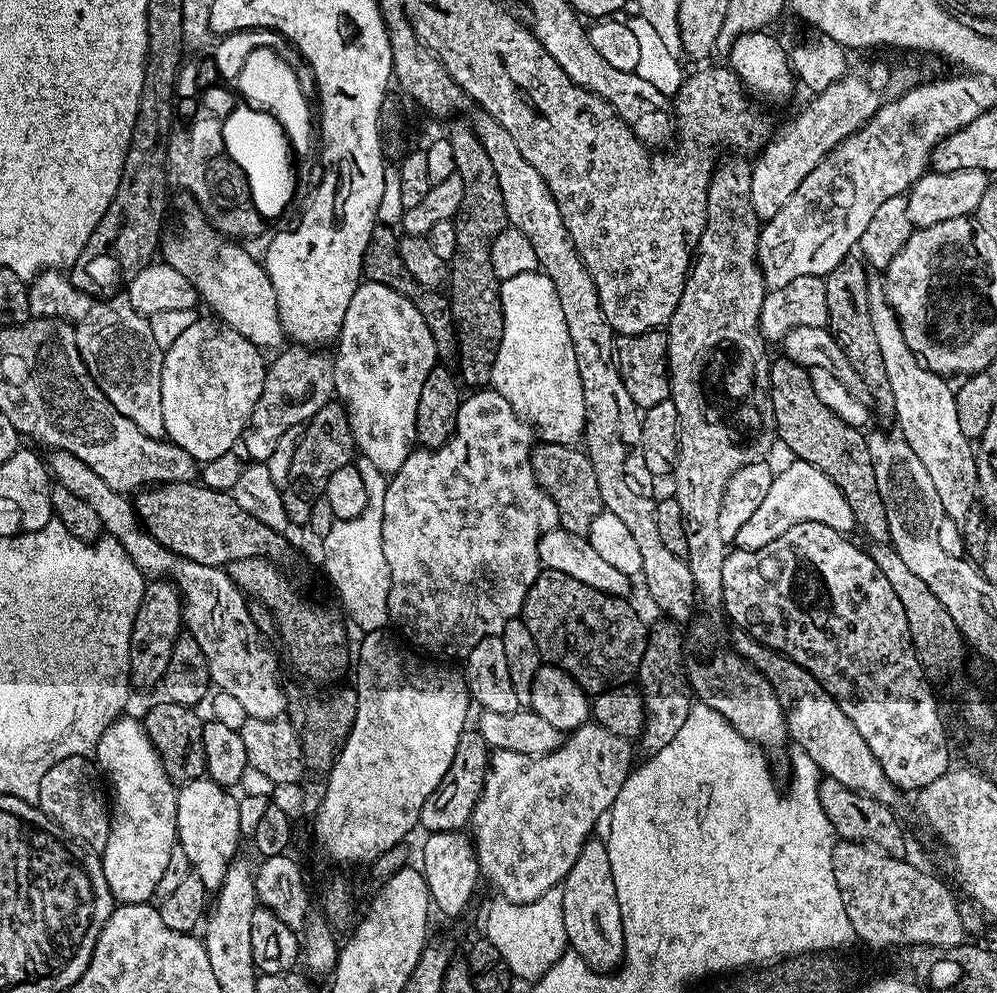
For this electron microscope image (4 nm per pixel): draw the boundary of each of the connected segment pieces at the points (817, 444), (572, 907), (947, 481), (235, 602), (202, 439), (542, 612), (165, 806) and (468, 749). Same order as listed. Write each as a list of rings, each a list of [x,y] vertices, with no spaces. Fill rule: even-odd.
[[[785,358],[773,359],[768,373],[772,383],[772,405],[779,443],[785,444],[795,459],[818,466],[844,492],[850,502],[857,525],[869,536],[869,541],[888,540],[888,519],[882,494],[878,490],[878,478],[874,478],[874,462],[868,449],[868,436],[861,429],[850,426],[818,399],[814,382],[810,382],[808,369]]]
[[[590,838],[585,841],[574,866],[561,881],[562,920],[565,927],[568,945],[587,962],[588,967],[605,974],[615,971],[624,961],[625,934],[622,933],[621,907],[617,902],[617,891],[614,887],[613,870],[610,868],[609,852],[605,841]]]
[[[869,291],[868,301],[874,334],[882,350],[882,362],[886,362],[886,378],[890,378],[890,390],[894,394],[894,418],[900,422],[899,435],[908,443],[910,450],[918,454],[922,466],[926,466],[926,474],[930,474],[934,490],[938,490],[938,502],[942,502],[945,517],[963,525],[966,514],[970,514],[970,506],[978,500],[978,474],[973,441],[968,440],[966,434],[962,434],[962,426],[958,426],[953,385],[948,385],[951,383],[945,377],[924,367],[920,357],[906,346],[900,320],[884,299],[883,291]]]
[[[52,450],[47,453],[46,463],[48,471],[54,477],[55,483],[66,490],[74,490],[78,498],[86,498],[90,502],[91,508],[98,513],[98,518],[102,522],[104,532],[111,539],[118,541],[126,554],[130,554],[130,562],[138,566],[138,570],[145,578],[163,578],[169,582],[174,582],[175,587],[180,593],[182,601],[182,624],[186,629],[187,635],[198,642],[198,647],[202,649],[202,654],[206,654],[208,663],[208,674],[211,683],[217,689],[234,697],[246,710],[246,714],[253,720],[275,720],[283,717],[286,712],[286,692],[280,689],[280,680],[276,677],[276,660],[272,657],[272,652],[267,643],[261,641],[260,635],[256,633],[254,622],[248,613],[248,600],[240,587],[228,577],[227,571],[223,567],[215,568],[199,564],[193,560],[187,560],[184,556],[174,554],[172,549],[162,546],[152,537],[151,532],[140,523],[140,516],[136,513],[135,503],[125,493],[116,492],[86,462],[74,458],[69,452]]]
[[[198,318],[190,326],[186,326],[186,331],[178,337],[178,342],[170,346],[164,352],[164,365],[162,366],[162,418],[164,419],[164,436],[171,443],[177,444],[186,454],[190,454],[193,460],[203,462],[203,460],[216,460],[219,456],[224,456],[232,447],[237,447],[240,435],[244,432],[244,427],[248,425],[250,414],[254,414],[254,405],[258,403],[258,394],[262,394],[262,382],[264,381],[264,370],[266,367],[265,353],[254,346],[238,330],[234,330],[230,325],[221,322],[219,319],[204,320]]]
[[[544,568],[534,578],[534,586],[524,599],[522,619],[530,638],[534,640],[536,653],[545,665],[560,668],[575,680],[578,687],[589,694],[605,692],[607,688],[629,683],[639,673],[642,654],[646,650],[649,629],[644,628],[640,616],[628,605],[627,599],[610,596],[599,592],[586,582],[578,582],[578,578],[570,578],[570,574],[562,574],[562,570]]]
[[[121,715],[119,720],[112,721],[112,725],[102,734],[94,753],[95,763],[106,777],[106,784],[110,789],[110,834],[102,853],[102,863],[106,874],[106,886],[110,886],[113,901],[121,904],[146,904],[155,897],[156,887],[165,873],[171,851],[178,845],[178,788],[166,774],[143,723],[137,717],[135,720],[128,715]]]
[[[466,730],[462,733],[458,738],[458,750],[454,750],[454,762],[450,762],[450,770],[446,770],[438,790],[426,798],[420,811],[419,827],[425,828],[425,833],[458,832],[469,827],[472,811],[482,794],[489,755],[488,743],[481,738],[479,731]]]

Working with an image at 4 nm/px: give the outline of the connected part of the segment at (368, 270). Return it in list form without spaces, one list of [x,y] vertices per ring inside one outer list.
[[[377,222],[370,234],[370,242],[366,242],[366,250],[362,254],[360,271],[365,281],[378,282],[382,286],[390,286],[390,290],[403,292],[409,300],[414,301],[417,310],[419,310],[426,322],[426,326],[430,326],[430,334],[434,338],[436,355],[441,361],[451,362],[450,360],[455,361],[459,357],[460,347],[458,346],[456,330],[452,323],[452,310],[449,297],[431,288],[418,286],[418,282],[414,282],[409,278],[402,266],[397,233],[392,233],[384,225],[384,222]]]

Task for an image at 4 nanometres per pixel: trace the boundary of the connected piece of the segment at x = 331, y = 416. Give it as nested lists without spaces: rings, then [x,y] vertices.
[[[330,402],[322,406],[322,410],[318,410],[318,414],[314,414],[304,425],[298,450],[294,450],[294,462],[290,462],[288,481],[282,490],[282,502],[288,515],[289,525],[307,525],[310,510],[314,510],[314,502],[323,497],[326,482],[330,482],[330,474],[334,474],[334,470],[342,466],[352,464],[356,455],[356,443],[352,437],[348,412],[343,403]]]

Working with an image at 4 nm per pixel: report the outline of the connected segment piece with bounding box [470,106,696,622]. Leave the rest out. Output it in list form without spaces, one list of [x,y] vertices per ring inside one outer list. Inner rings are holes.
[[[476,106],[471,109],[472,117],[470,123],[474,134],[478,136],[478,142],[482,142],[482,150],[490,157],[490,163],[494,165],[494,174],[498,174],[498,186],[502,190],[502,202],[508,215],[508,224],[517,228],[525,234],[526,240],[530,242],[534,250],[537,265],[542,269],[545,276],[554,282],[556,301],[561,303],[562,314],[565,315],[567,330],[574,346],[575,361],[578,365],[579,381],[582,382],[583,405],[586,406],[586,418],[584,419],[583,441],[586,442],[584,450],[594,467],[594,476],[598,479],[598,490],[602,496],[603,509],[617,515],[627,527],[633,539],[636,539],[638,550],[641,551],[643,570],[641,579],[653,597],[653,602],[673,621],[688,620],[692,616],[692,604],[696,600],[696,587],[690,578],[690,570],[685,557],[671,554],[665,547],[658,531],[656,520],[657,497],[654,496],[654,484],[656,478],[651,474],[644,459],[642,448],[642,412],[627,393],[626,384],[622,382],[620,368],[616,362],[616,346],[618,343],[616,333],[605,319],[599,304],[597,288],[590,276],[585,264],[579,258],[572,240],[562,222],[562,216],[558,210],[558,204],[550,194],[542,174],[522,158],[522,152],[514,143],[514,138],[506,134],[506,130],[496,119],[485,112],[483,108]]]

